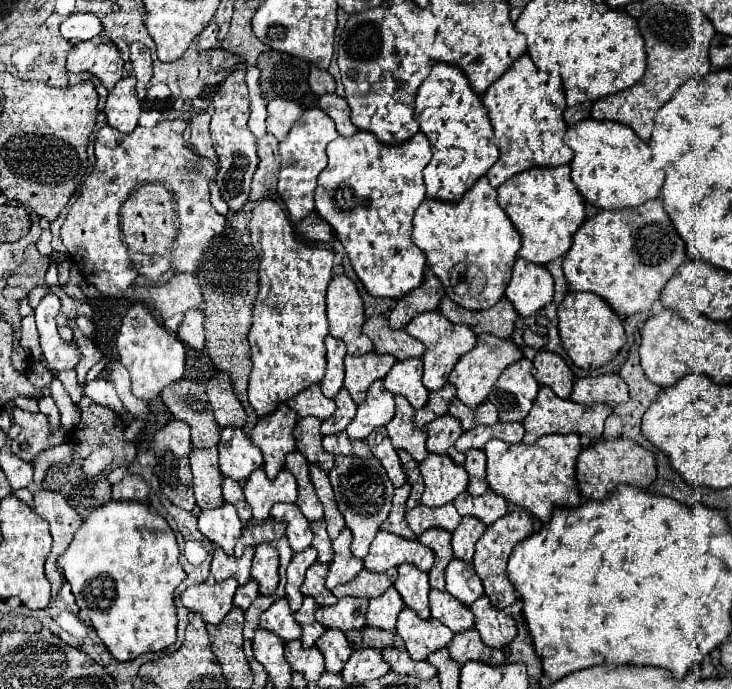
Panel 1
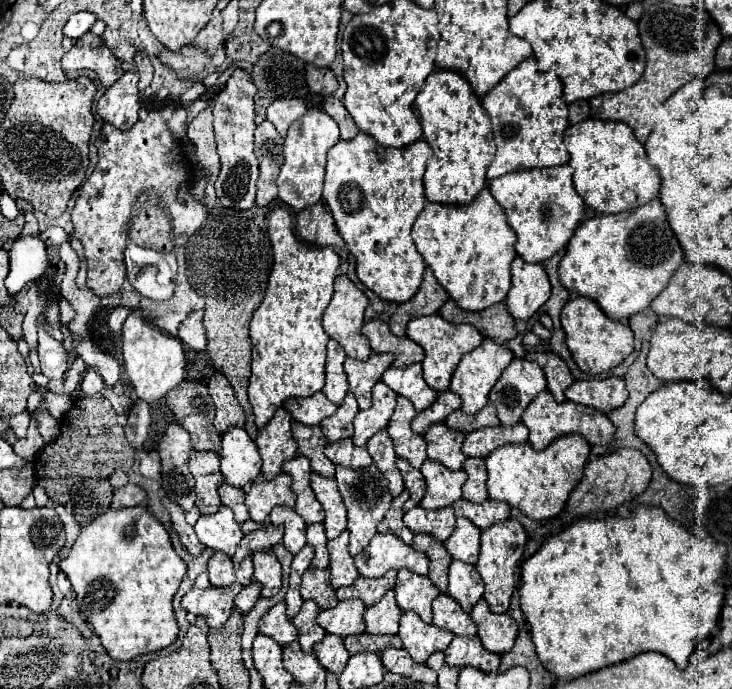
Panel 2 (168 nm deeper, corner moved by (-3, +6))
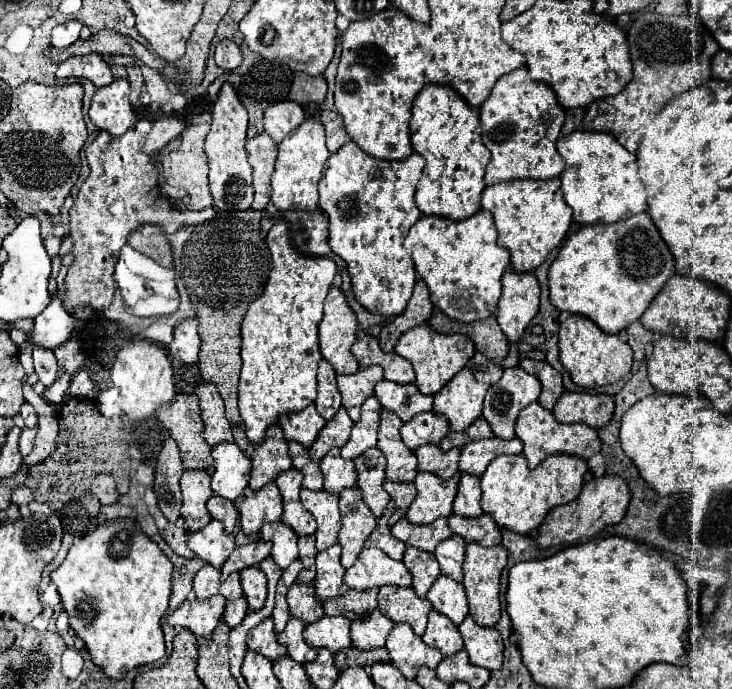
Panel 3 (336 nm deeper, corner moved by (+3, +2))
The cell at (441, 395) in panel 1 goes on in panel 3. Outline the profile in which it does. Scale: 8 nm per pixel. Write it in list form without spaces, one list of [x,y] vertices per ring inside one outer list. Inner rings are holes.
[[[422,412],[418,416],[414,416],[410,422],[406,422],[400,430],[404,444],[410,450],[416,450],[422,444],[438,444],[442,440],[442,436],[446,436],[448,432],[448,420],[442,414],[434,414],[434,412]]]

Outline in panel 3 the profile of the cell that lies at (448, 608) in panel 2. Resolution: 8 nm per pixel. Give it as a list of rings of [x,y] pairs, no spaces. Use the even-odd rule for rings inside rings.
[[[432,610],[428,616],[428,628],[426,628],[422,640],[428,646],[440,648],[440,652],[444,656],[450,656],[464,648],[464,640],[458,632],[458,626],[450,618],[446,618],[444,614],[440,614],[436,610]]]

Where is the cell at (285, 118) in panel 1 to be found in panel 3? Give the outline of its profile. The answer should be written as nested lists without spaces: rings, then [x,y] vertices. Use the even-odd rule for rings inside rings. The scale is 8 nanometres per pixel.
[[[290,100],[272,104],[264,110],[264,130],[274,142],[280,142],[302,120],[304,120],[304,110]]]

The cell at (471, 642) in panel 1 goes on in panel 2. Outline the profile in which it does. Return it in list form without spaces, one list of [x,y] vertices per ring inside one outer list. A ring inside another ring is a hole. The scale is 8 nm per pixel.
[[[454,636],[452,644],[446,650],[446,664],[456,668],[472,666],[482,672],[496,672],[500,666],[500,656],[486,652],[476,636],[474,638]]]

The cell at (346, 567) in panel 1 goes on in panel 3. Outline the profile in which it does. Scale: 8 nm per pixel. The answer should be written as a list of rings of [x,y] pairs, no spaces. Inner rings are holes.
[[[340,544],[316,554],[316,596],[318,600],[328,600],[344,594],[348,590],[344,582],[346,568],[340,564]]]

